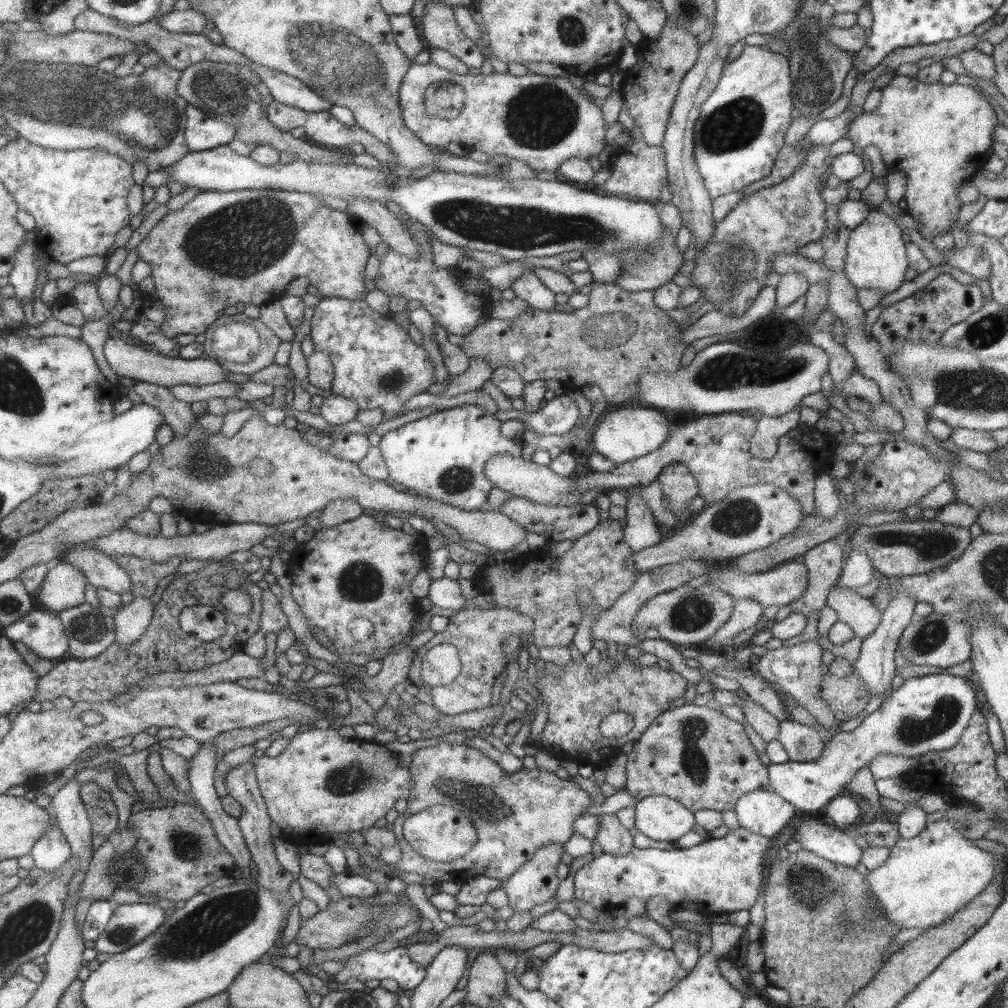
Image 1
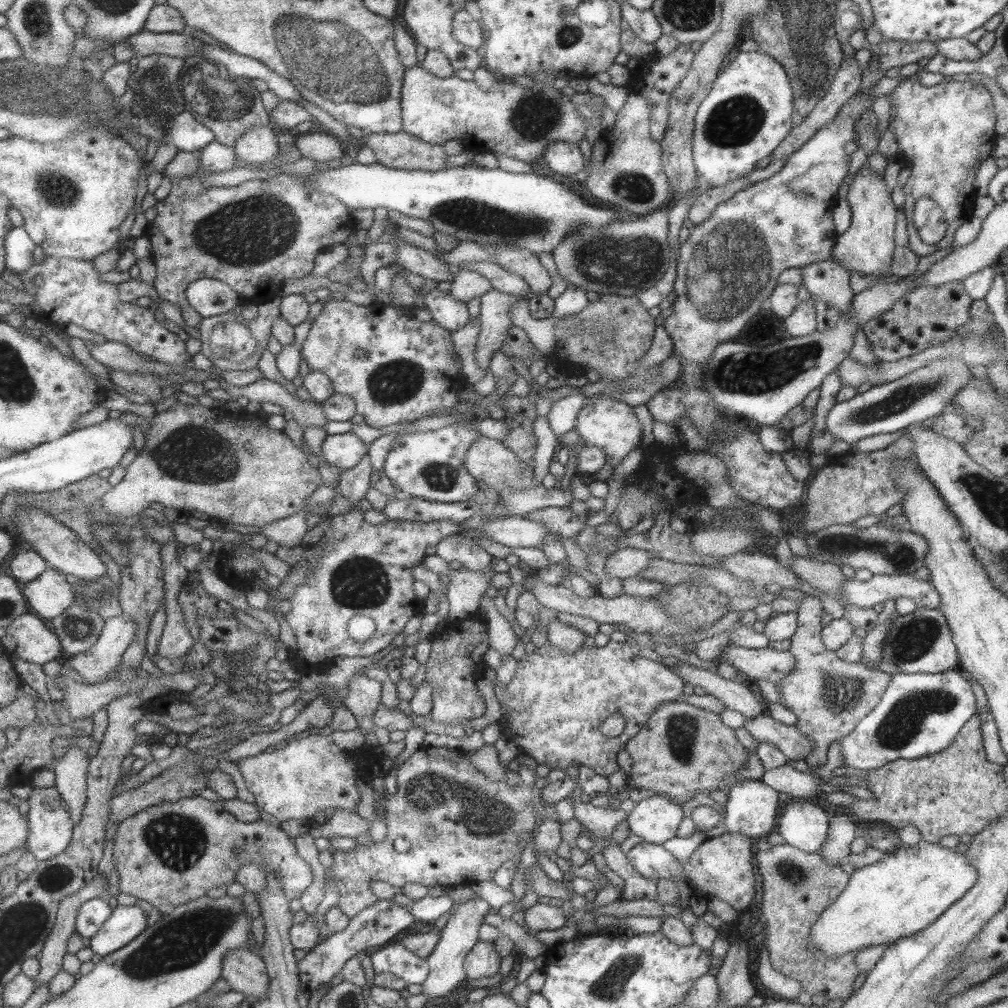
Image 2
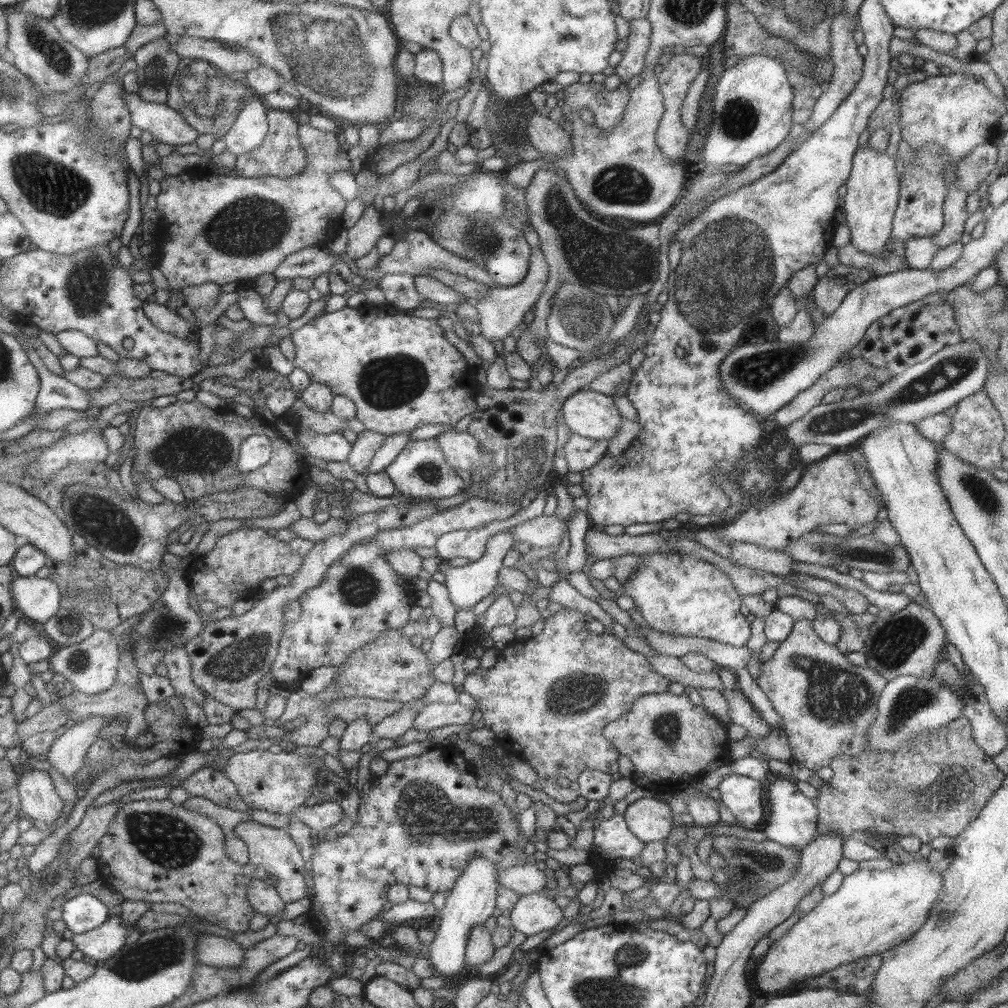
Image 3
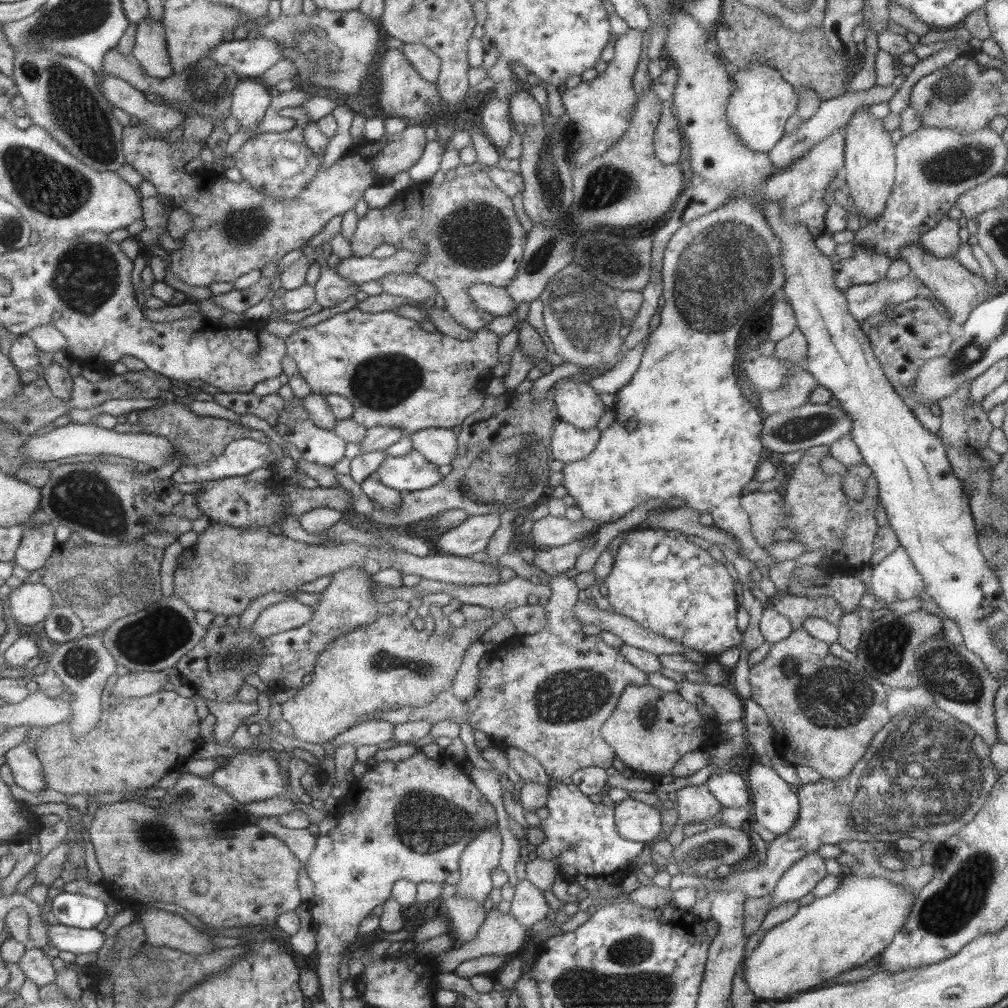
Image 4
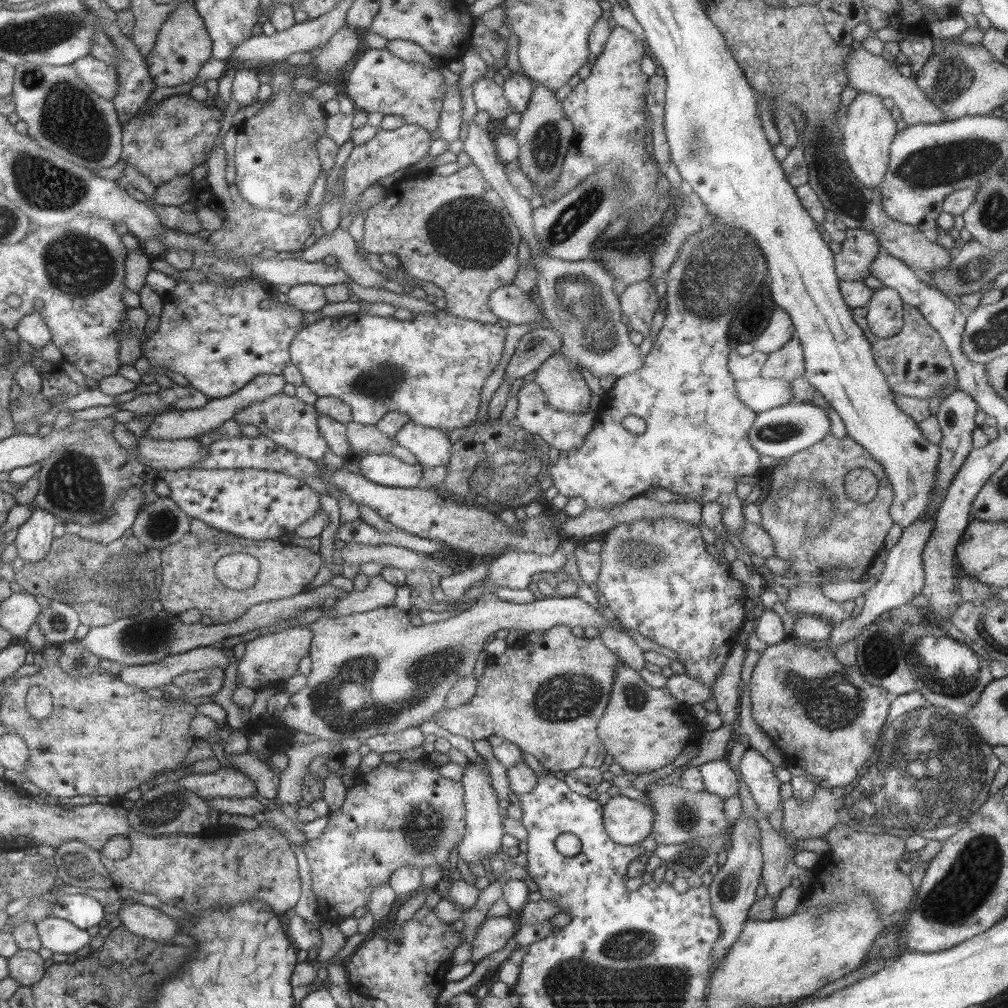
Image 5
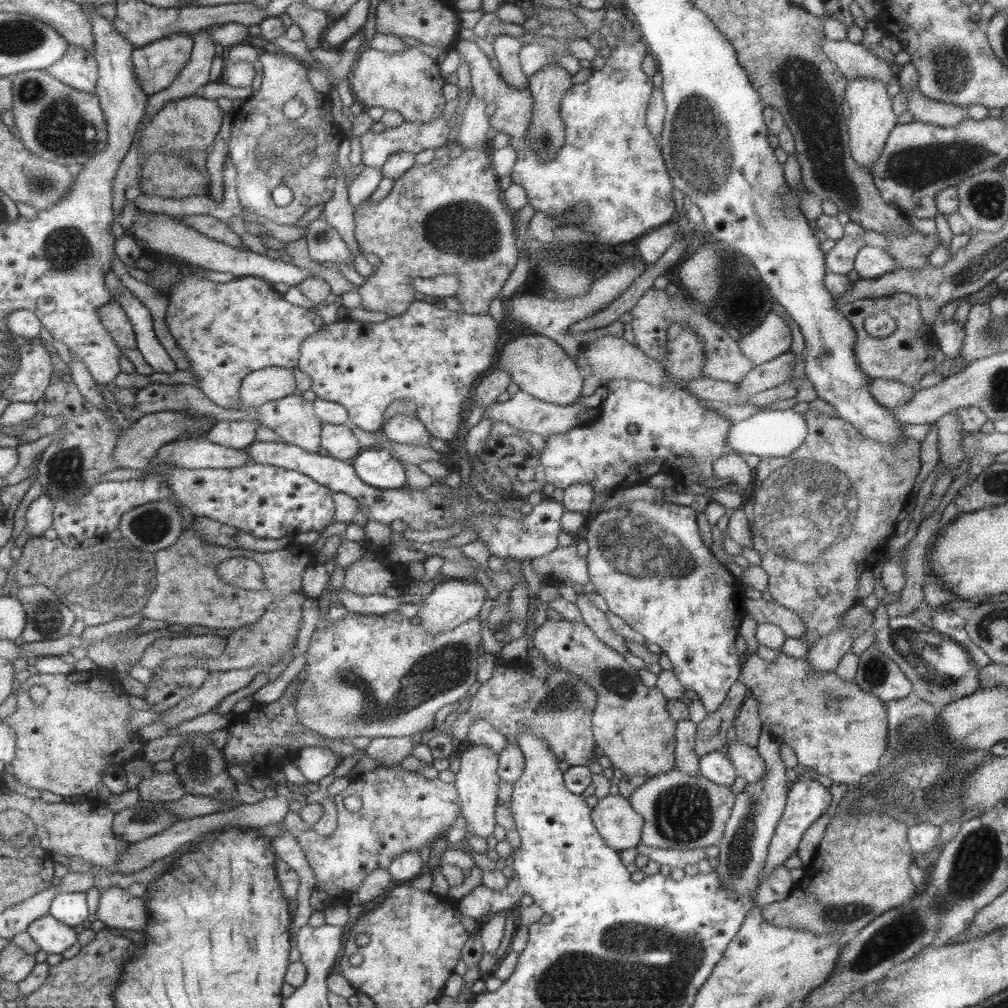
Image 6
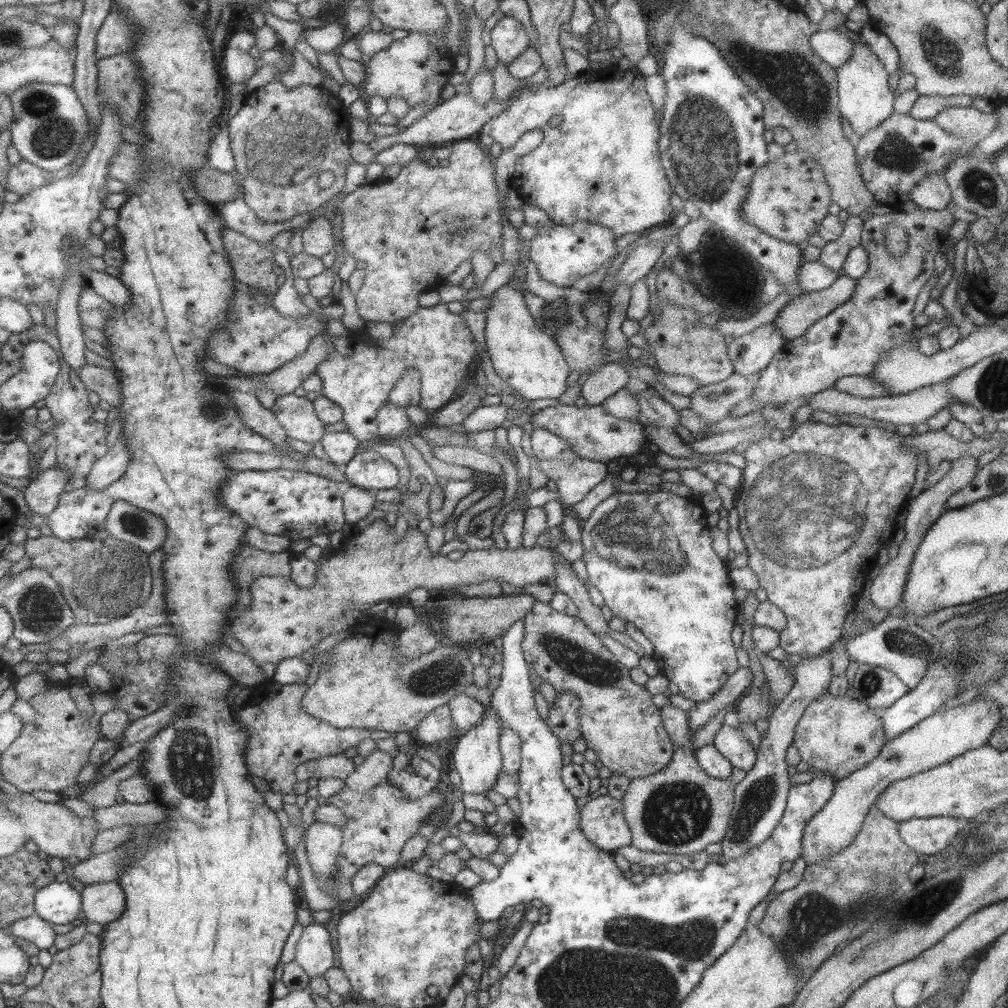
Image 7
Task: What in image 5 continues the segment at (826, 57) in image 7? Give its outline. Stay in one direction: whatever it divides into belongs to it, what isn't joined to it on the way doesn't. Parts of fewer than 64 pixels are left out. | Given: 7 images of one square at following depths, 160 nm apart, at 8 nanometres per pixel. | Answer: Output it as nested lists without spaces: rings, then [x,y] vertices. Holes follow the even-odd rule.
[[[863,47],[852,49],[846,56],[843,68],[847,72],[848,86],[858,91],[870,92],[881,98],[891,98],[893,106],[900,110],[903,121],[911,126],[914,124],[931,124],[944,121],[944,114],[917,87],[911,77],[904,78],[896,69],[896,64],[889,62],[881,55],[874,55],[867,52]]]

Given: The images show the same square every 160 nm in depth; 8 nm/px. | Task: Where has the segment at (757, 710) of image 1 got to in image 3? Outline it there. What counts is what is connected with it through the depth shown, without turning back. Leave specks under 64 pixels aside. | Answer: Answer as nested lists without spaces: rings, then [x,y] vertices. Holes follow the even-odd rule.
[[[654,653],[652,656],[646,657],[649,666],[661,676],[665,677],[670,682],[678,682],[685,686],[696,688],[714,688],[721,692],[723,685],[717,675],[717,670],[711,672],[697,672],[687,668],[679,657],[665,656]]]

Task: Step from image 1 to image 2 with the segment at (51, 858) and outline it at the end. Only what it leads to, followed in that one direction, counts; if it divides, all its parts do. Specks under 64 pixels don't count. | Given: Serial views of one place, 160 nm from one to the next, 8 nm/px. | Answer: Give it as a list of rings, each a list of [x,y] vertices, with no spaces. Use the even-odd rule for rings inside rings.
[[[54,786],[49,788],[32,788],[29,798],[27,798],[27,827],[30,828],[30,833],[27,834],[27,846],[29,852],[39,861],[51,858],[59,854],[66,848],[71,840],[72,827],[69,820],[68,809],[65,802],[61,800],[61,796]]]

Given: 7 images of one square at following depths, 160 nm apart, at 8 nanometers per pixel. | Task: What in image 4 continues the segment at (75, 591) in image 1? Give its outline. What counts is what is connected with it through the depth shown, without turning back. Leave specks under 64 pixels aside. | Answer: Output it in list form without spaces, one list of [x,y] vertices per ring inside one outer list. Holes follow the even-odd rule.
[[[22,582],[8,594],[8,606],[15,626],[22,630],[43,620],[52,609],[50,590],[41,583]]]

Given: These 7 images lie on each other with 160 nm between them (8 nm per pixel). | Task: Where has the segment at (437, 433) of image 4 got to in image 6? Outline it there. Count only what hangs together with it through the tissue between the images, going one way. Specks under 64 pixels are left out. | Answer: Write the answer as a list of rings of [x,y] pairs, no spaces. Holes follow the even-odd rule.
[[[397,414],[380,426],[383,434],[393,442],[429,447],[429,432],[416,417]]]

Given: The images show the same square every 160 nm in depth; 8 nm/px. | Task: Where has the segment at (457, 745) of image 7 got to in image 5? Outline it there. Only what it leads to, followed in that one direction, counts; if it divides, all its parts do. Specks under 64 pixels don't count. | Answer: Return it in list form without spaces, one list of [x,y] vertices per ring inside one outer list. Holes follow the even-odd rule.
[[[486,762],[470,763],[460,780],[463,789],[463,806],[465,812],[465,832],[456,848],[461,859],[467,864],[481,860],[483,856],[490,858],[497,855],[501,837],[505,834],[501,825],[500,812],[497,807],[498,799],[491,785]]]

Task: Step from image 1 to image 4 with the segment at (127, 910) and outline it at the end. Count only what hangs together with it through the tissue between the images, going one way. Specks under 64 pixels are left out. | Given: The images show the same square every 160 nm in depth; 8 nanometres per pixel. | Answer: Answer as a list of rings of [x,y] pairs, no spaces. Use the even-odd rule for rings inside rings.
[[[49,923],[46,927],[47,944],[59,951],[72,952],[73,954],[96,952],[101,944],[106,942],[102,933],[95,928],[85,930],[59,923]]]

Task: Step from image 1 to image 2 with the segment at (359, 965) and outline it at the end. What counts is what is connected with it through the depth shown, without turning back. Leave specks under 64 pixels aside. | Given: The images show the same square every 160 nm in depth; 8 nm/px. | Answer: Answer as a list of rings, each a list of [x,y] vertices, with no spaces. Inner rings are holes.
[[[394,943],[373,951],[370,956],[372,969],[377,972],[390,972],[397,978],[402,978],[406,984],[422,984],[428,975],[428,962],[416,953],[409,952],[401,943]]]

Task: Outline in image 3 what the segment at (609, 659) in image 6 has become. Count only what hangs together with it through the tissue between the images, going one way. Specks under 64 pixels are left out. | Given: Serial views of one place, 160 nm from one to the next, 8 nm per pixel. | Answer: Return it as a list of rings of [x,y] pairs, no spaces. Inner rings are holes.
[[[668,690],[637,697],[631,706],[619,715],[619,718],[615,718],[603,727],[602,735],[616,748],[619,755],[629,758],[635,774],[645,778],[645,782],[639,780],[641,787],[652,793],[660,792],[669,795],[678,794],[688,784],[697,783],[698,780],[703,779],[707,767],[715,760],[721,760],[724,755],[727,755],[729,747],[725,725],[711,716],[702,705],[693,705],[685,693],[675,695]]]

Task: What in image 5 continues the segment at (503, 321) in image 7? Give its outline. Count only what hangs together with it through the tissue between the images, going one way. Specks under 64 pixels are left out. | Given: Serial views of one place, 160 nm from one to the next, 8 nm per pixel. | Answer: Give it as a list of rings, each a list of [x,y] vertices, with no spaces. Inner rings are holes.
[[[555,352],[535,370],[533,382],[544,392],[551,408],[559,412],[581,414],[589,408],[589,387],[577,366],[563,354]]]

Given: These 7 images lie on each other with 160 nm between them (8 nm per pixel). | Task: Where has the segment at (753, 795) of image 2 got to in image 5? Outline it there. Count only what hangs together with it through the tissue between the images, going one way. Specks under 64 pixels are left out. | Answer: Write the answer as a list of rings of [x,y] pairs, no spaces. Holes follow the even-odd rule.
[[[709,760],[698,767],[706,792],[717,798],[737,796],[739,784],[730,765],[724,760]]]

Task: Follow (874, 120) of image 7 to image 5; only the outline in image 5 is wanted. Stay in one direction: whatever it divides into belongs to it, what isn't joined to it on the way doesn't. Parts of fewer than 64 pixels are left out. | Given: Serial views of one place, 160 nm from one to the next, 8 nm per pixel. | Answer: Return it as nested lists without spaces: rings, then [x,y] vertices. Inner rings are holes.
[[[858,91],[846,107],[842,129],[843,152],[851,172],[860,183],[872,189],[877,188],[887,170],[891,141],[897,130],[890,110],[885,108],[881,97],[870,92]]]

